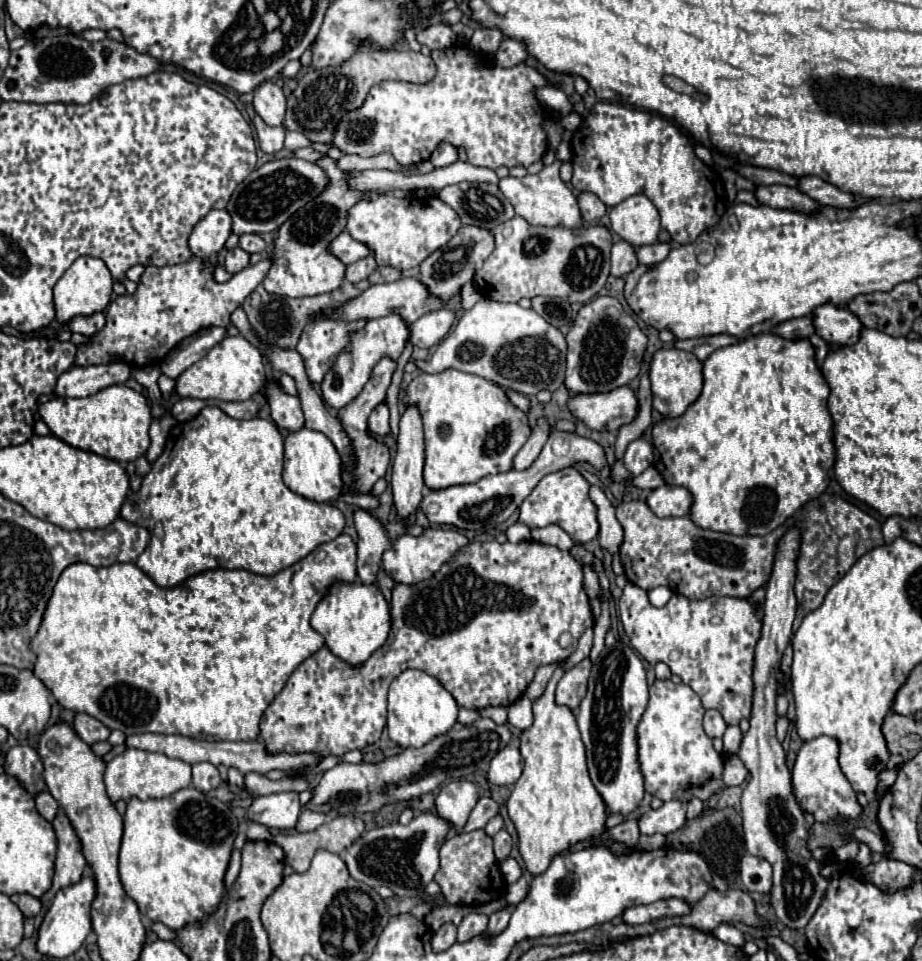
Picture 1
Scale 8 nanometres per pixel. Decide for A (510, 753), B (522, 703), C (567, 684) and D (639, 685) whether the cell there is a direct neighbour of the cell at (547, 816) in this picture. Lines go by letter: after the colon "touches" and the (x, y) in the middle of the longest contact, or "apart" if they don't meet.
A: touches (522, 767)
B: touches (533, 718)
C: touches (554, 696)
D: touches (587, 765)

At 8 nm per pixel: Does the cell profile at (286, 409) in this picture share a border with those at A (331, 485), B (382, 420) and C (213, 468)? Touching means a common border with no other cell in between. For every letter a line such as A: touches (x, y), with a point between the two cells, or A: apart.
A: touches (296, 431)
B: apart
C: touches (277, 426)

